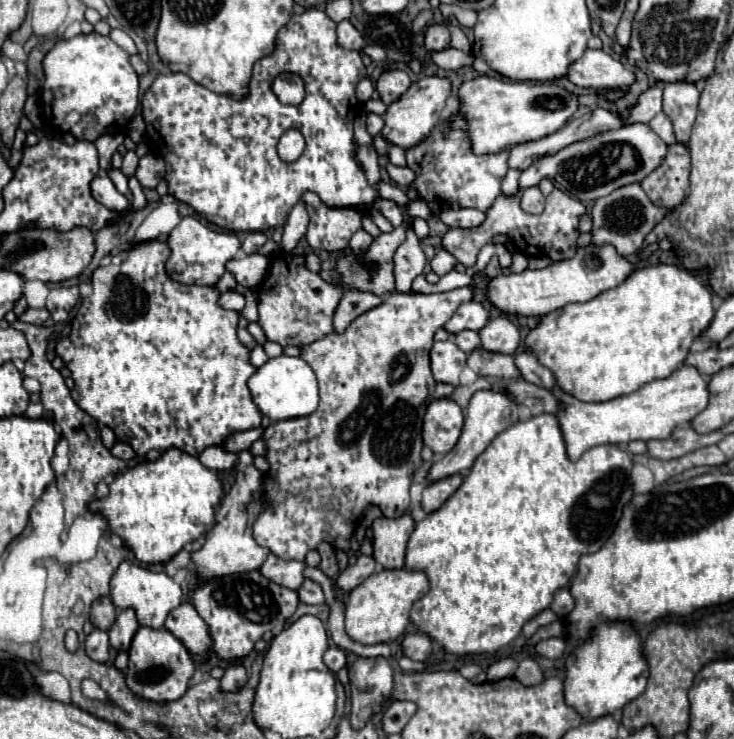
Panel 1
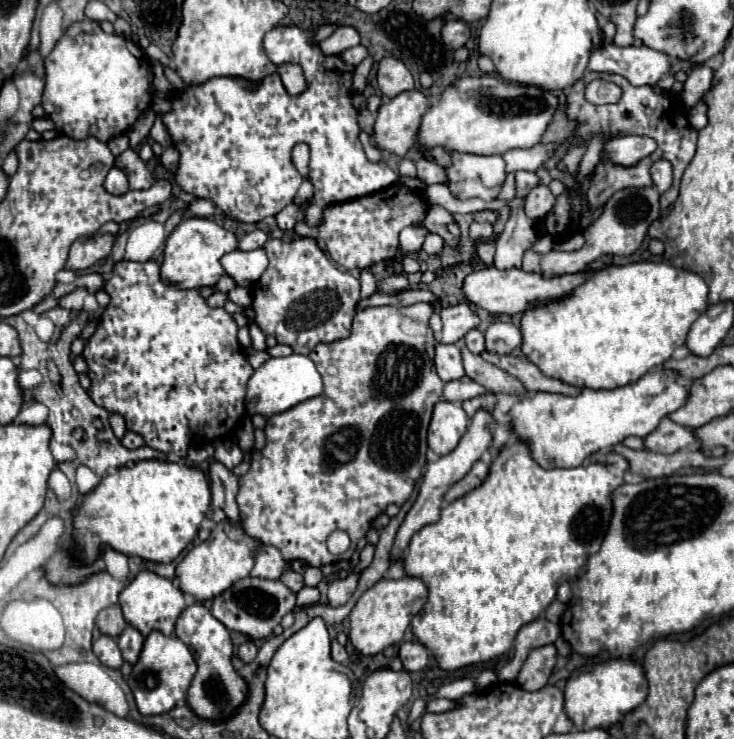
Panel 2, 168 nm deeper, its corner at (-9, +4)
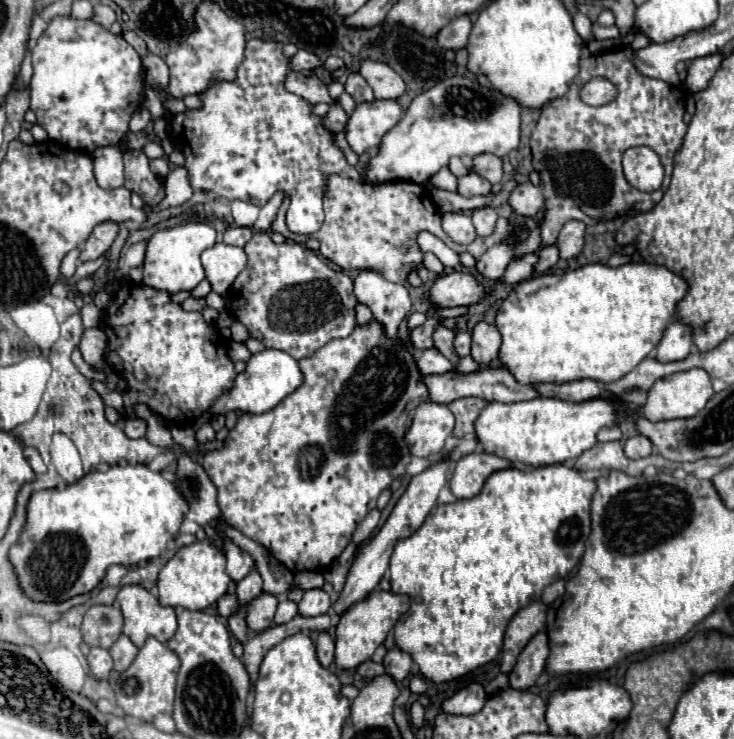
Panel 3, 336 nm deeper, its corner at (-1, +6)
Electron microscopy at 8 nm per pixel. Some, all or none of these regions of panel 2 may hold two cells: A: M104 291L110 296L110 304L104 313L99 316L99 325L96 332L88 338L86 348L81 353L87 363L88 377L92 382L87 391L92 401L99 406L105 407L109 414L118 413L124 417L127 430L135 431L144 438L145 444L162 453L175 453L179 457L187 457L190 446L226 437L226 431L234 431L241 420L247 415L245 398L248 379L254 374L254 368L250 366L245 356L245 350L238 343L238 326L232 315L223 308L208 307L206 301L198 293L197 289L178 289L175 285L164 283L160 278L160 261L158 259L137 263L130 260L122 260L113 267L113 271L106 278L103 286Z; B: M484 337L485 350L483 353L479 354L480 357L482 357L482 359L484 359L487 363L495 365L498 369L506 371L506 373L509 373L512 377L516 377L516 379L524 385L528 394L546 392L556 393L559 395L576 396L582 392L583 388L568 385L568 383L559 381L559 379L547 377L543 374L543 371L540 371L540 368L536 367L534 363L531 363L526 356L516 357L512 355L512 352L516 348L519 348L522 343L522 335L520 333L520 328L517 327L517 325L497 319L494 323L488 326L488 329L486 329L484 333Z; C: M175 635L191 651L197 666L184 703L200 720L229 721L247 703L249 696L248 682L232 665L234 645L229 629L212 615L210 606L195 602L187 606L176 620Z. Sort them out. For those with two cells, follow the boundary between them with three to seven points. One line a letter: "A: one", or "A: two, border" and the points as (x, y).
A: one
B: two, border (484, 350), (497, 354), (511, 354)
C: one

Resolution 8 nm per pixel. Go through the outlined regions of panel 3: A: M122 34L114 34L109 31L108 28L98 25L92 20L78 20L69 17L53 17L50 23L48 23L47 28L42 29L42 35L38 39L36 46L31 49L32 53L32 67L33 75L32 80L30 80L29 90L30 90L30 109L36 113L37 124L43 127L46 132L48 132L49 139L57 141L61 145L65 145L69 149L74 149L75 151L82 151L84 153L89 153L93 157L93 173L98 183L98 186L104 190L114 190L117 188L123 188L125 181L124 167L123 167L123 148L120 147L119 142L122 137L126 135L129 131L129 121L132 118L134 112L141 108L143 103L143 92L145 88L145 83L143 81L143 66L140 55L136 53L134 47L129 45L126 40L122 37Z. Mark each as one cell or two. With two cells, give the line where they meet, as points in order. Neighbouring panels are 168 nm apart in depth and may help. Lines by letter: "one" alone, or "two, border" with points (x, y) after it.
A: two, border (118, 143), (99, 146), (91, 154)

